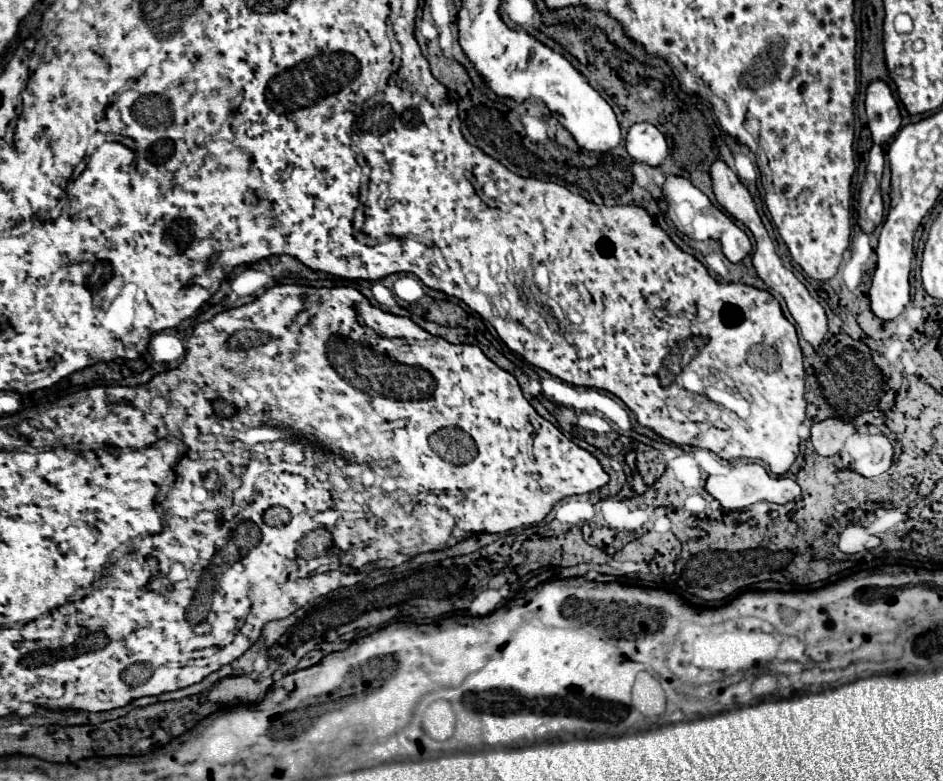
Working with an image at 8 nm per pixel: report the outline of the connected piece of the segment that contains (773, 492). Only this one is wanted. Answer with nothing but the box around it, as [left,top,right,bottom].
[705,463,801,511]

